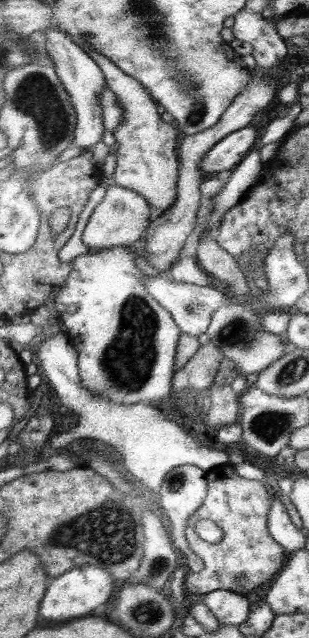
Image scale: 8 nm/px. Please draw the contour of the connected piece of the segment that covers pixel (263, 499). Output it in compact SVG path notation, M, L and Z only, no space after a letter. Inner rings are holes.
M231 463L208 470L206 481L206 497L190 516L185 530L191 552L203 560L205 567L200 572L189 571L185 575L186 592L193 597L219 589L229 589L245 596L253 588L273 580L282 569L287 556L284 548L268 532L268 512L272 503L270 492L258 480L241 478ZM206 518L215 522L223 531L220 542L209 543L196 534L195 523Z

